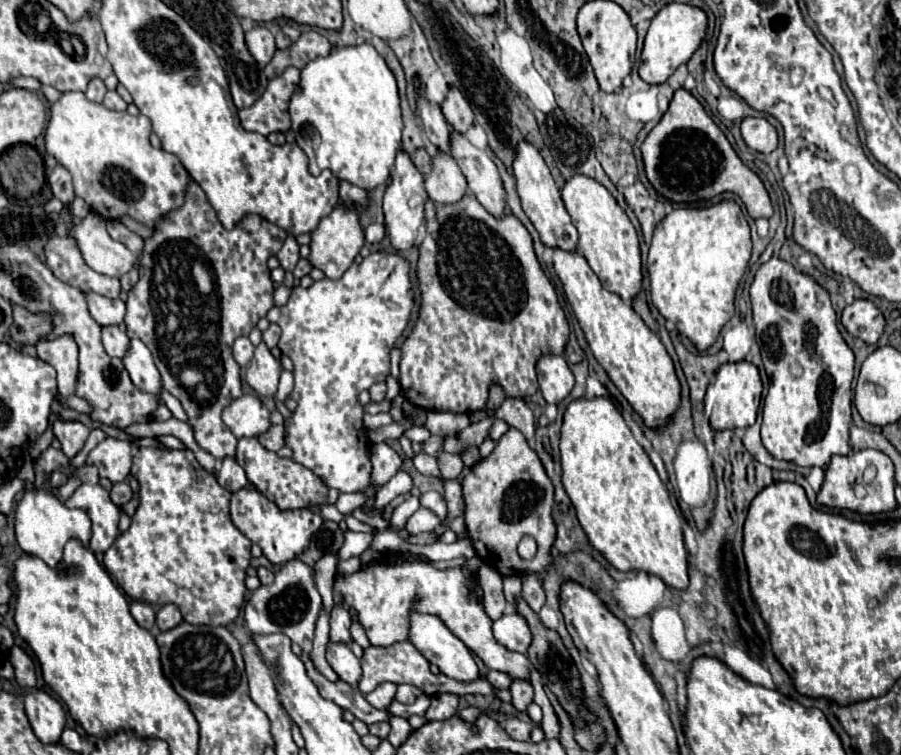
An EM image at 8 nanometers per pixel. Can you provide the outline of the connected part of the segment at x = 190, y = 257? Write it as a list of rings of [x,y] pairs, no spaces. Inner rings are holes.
[[[191,182],[185,204],[169,212],[155,226],[153,238],[145,240],[139,262],[141,278],[127,298],[127,336],[139,338],[151,350],[163,378],[163,388],[179,398],[199,448],[215,456],[215,460],[223,460],[225,456],[233,458],[237,452],[237,438],[225,428],[221,418],[223,410],[243,396],[239,366],[231,356],[231,346],[237,336],[249,336],[259,318],[273,308],[275,288],[267,260],[281,250],[285,238],[287,232],[283,228],[259,216],[245,216],[237,228],[227,232],[201,186]],[[195,262],[203,262],[213,272],[215,292],[209,296],[197,290],[191,276]],[[169,314],[179,318],[173,332],[169,330]]]

